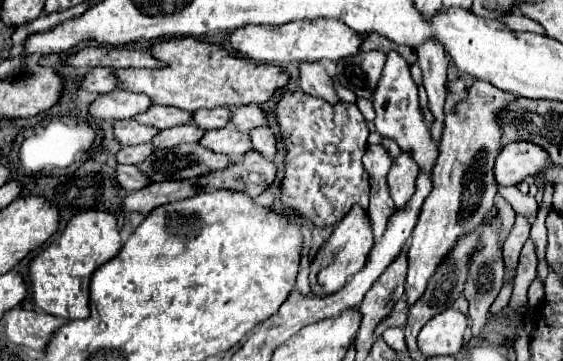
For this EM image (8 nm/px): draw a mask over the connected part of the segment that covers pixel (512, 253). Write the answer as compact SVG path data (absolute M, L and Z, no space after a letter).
M517 216L515 226L513 226L509 238L507 238L505 244L503 244L503 256L507 258L507 264L513 266L513 268L517 266L519 252L521 252L523 244L525 244L527 238L529 238L529 228L531 228L531 226L529 226L527 218L525 218L525 216Z

